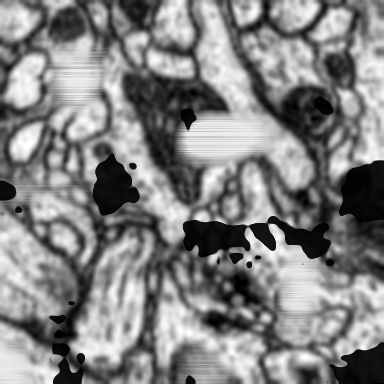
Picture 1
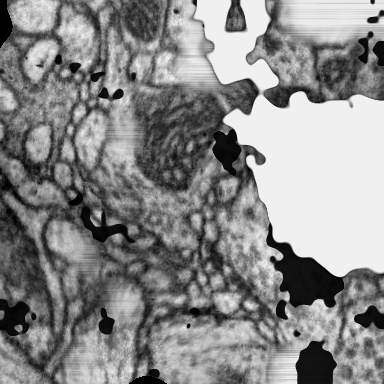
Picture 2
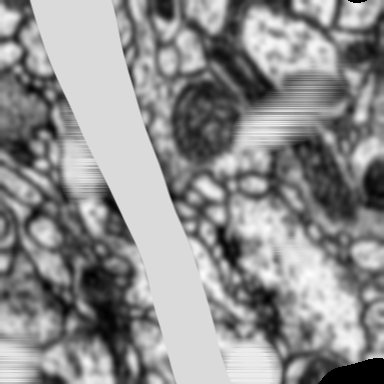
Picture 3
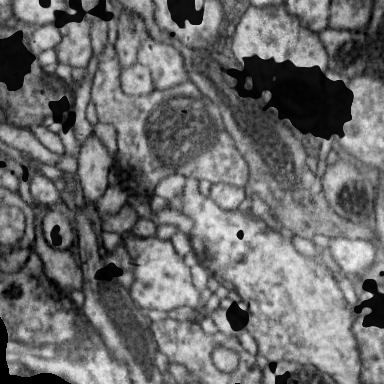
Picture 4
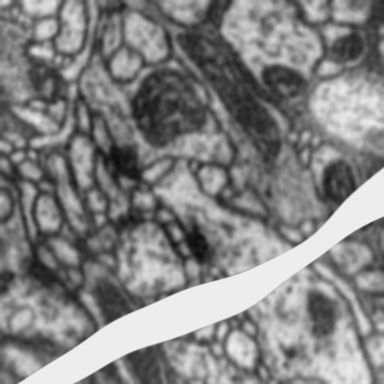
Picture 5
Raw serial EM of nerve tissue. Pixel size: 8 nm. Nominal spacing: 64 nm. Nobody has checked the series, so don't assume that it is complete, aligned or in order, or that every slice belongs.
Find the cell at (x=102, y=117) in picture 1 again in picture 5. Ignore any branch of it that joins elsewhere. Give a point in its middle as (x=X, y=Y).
(x=82, y=152)

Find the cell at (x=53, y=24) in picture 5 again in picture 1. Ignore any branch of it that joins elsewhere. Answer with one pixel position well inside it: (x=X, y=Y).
(x=22, y=93)

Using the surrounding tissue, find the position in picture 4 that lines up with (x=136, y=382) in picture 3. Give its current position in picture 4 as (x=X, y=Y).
(x=163, y=383)

